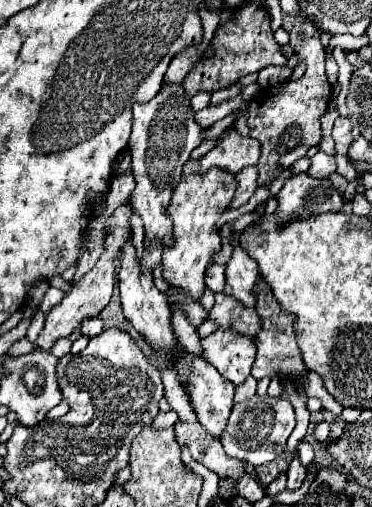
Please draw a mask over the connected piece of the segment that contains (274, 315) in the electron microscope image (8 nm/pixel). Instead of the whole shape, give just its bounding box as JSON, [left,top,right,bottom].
[251,278,309,454]

